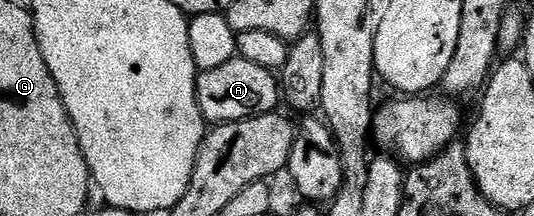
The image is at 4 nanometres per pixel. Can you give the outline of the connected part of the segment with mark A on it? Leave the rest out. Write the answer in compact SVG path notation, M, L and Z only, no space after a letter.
M235 58L215 69L199 71L196 94L203 118L217 126L275 111L280 104L280 80L275 73L264 70L264 66Z

